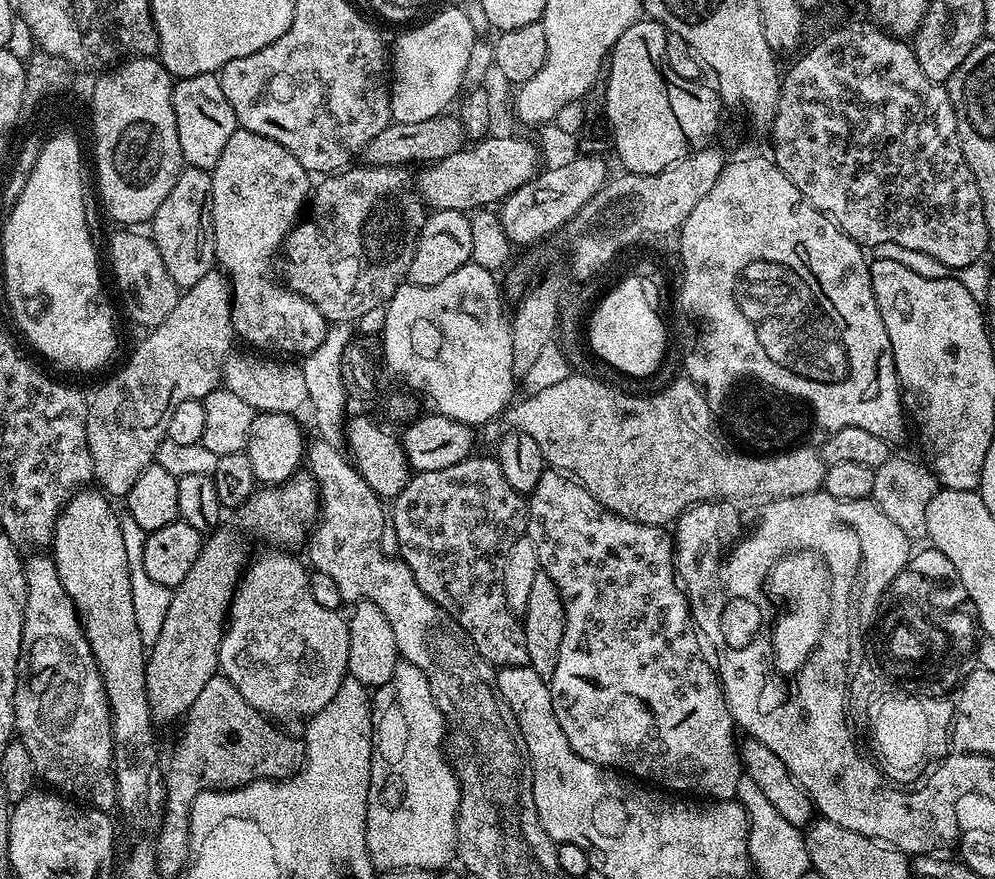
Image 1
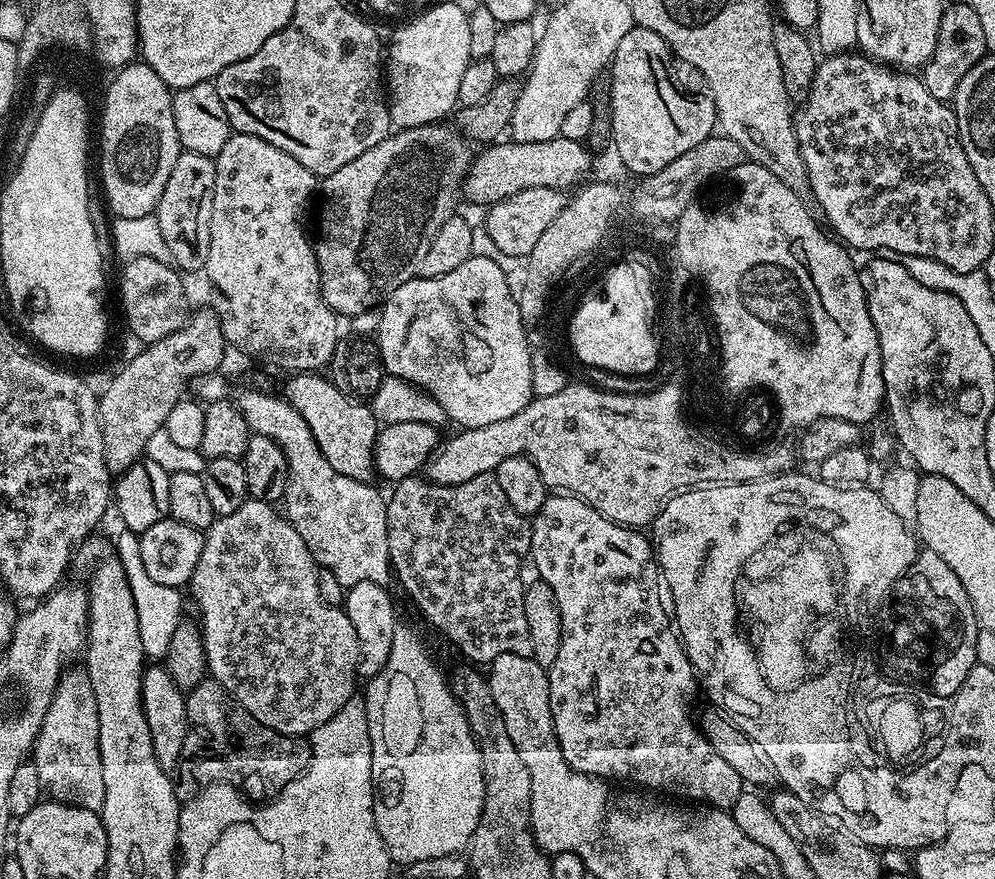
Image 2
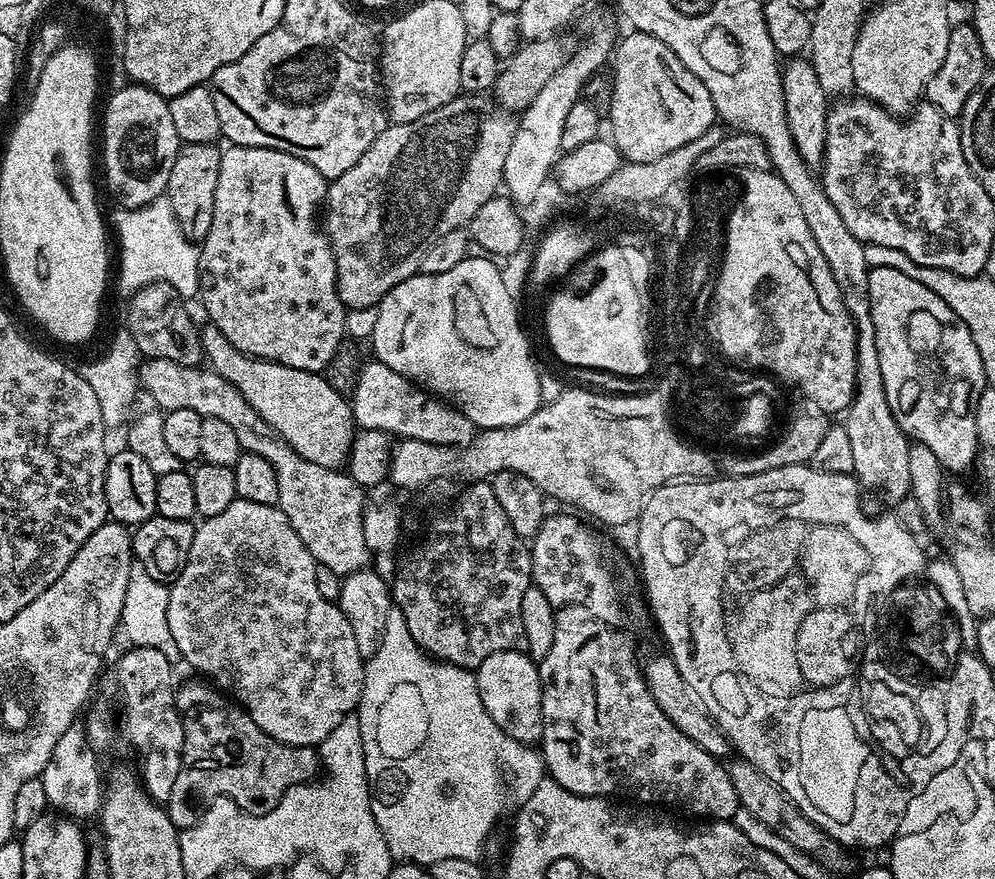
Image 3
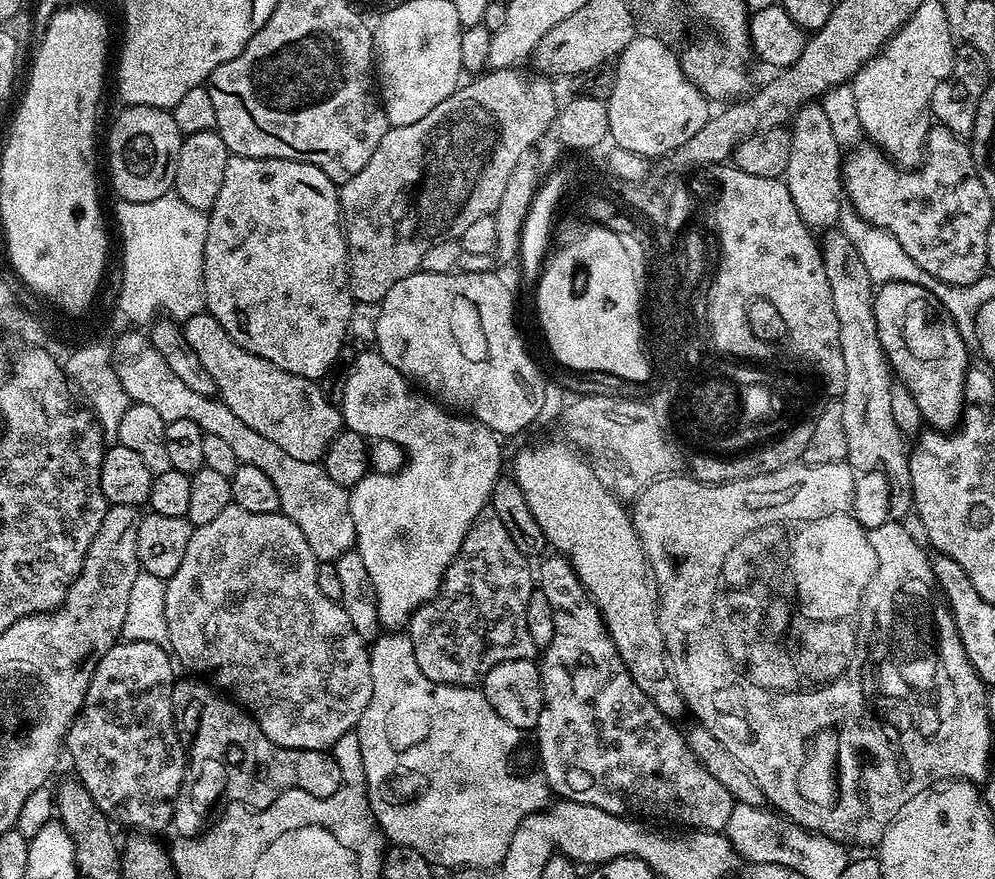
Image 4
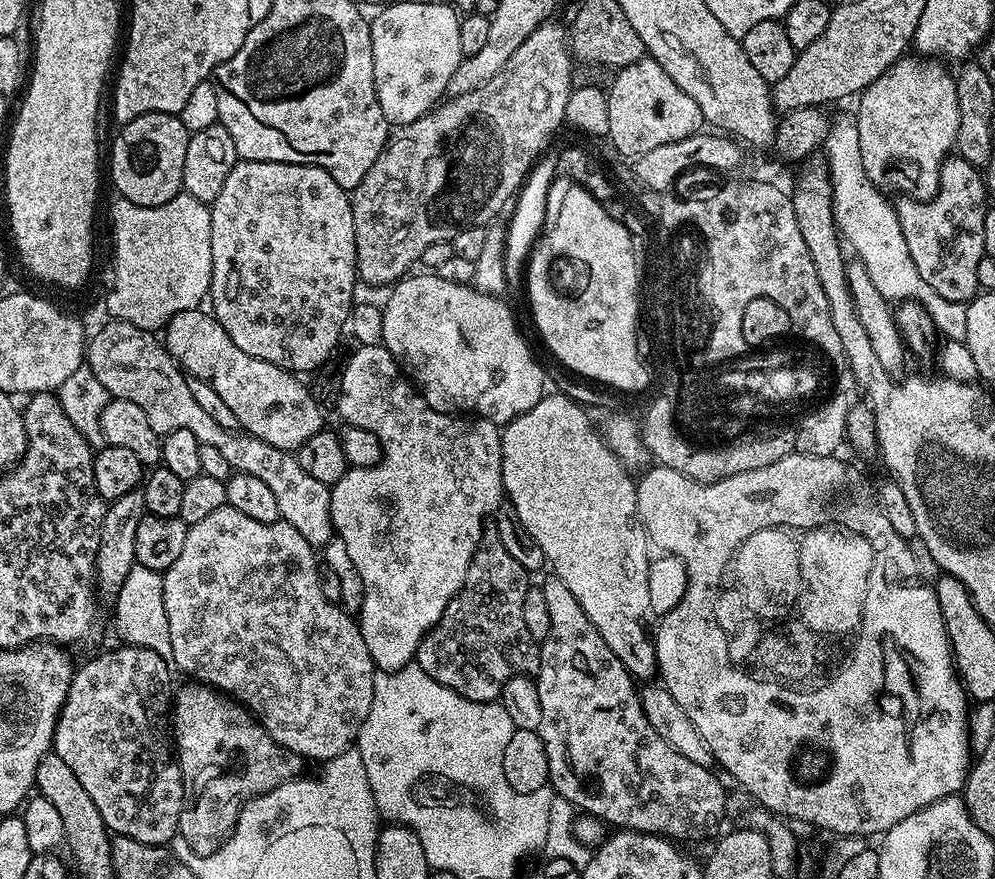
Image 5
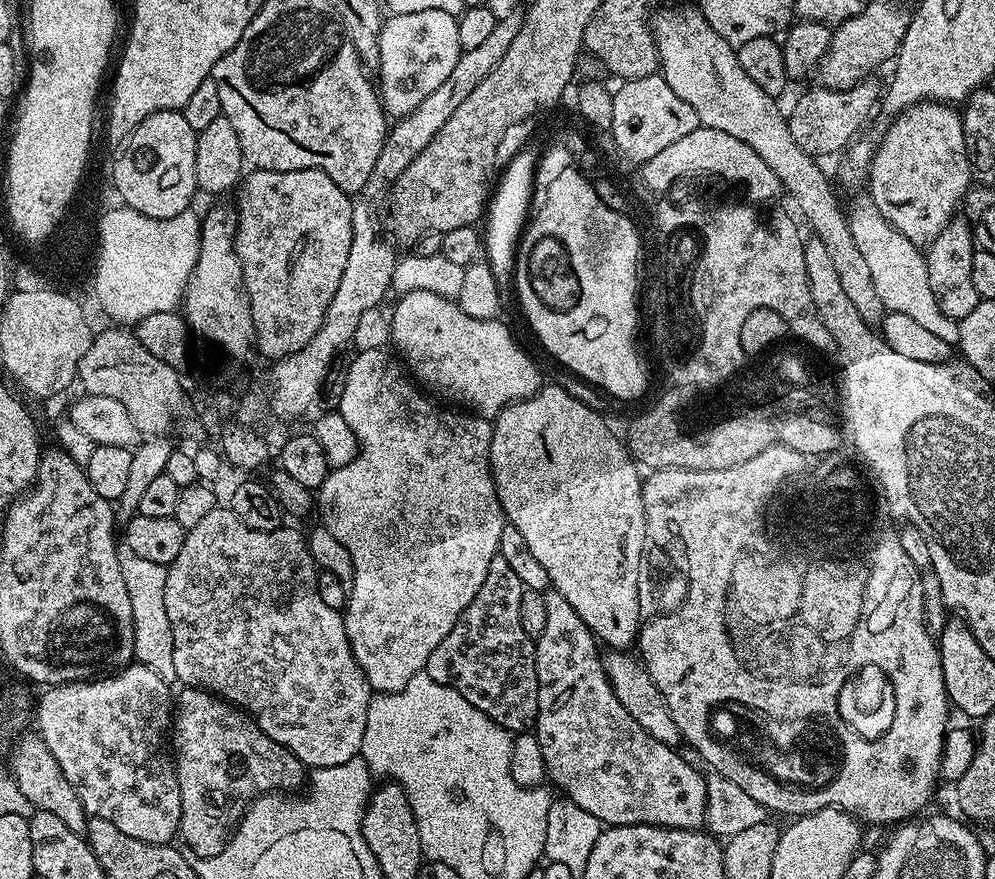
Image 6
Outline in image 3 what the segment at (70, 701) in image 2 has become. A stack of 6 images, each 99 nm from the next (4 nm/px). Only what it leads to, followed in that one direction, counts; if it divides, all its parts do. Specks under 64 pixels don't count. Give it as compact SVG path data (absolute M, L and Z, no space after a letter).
M77 722L70 726L70 730L66 730L66 734L62 736L58 740L58 746L54 748L54 754L50 758L50 762L46 764L44 767L44 772L38 777L38 779L42 782L43 788L46 790L46 798L48 799L49 809L55 810L57 813L63 814L77 822L85 822L84 820L88 820L97 815L100 811L100 805L104 803L104 789L106 787L105 781L102 779L102 772L100 776L100 764L96 761L96 756L98 756L97 749L93 748L91 744L88 743L88 733L86 731L85 725L83 723Z

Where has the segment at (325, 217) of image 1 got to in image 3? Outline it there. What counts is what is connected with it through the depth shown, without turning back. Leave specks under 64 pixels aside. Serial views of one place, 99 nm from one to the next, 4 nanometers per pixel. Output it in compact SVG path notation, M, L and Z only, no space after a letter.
M461 94L450 102L446 102L446 106L438 110L430 110L430 114L422 114L422 118L414 122L389 123L388 127L382 130L382 134L374 138L370 150L366 150L366 154L362 154L362 158L358 158L358 162L350 166L350 170L346 170L346 174L342 174L337 180L329 183L326 197L326 212L328 208L326 235L332 242L332 253L336 263L336 289L345 309L377 307L382 297L390 294L390 290L394 290L398 282L406 282L406 278L420 272L422 254L426 254L426 250L430 250L430 246L434 246L434 242L438 242L442 234L450 234L450 230L471 225L474 214L478 214L478 210L482 210L482 206L486 206L486 202L490 202L492 197L501 191L504 183L506 154L510 154L510 142L514 142L517 123L517 117L500 107L491 95Z

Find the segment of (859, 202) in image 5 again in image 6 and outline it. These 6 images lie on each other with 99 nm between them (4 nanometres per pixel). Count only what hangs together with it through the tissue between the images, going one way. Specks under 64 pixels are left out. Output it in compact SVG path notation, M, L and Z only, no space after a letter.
M864 198L861 204L853 206L852 212L850 208L848 225L850 234L854 234L854 242L858 242L858 250L862 250L866 267L870 270L874 286L878 289L878 298L882 298L885 309L907 314L925 330L931 330L935 336L942 338L942 342L959 345L959 323L942 314L942 306L938 306L936 295L930 286L925 253L893 224L886 222L886 218L882 218L878 206L874 206L871 199Z

